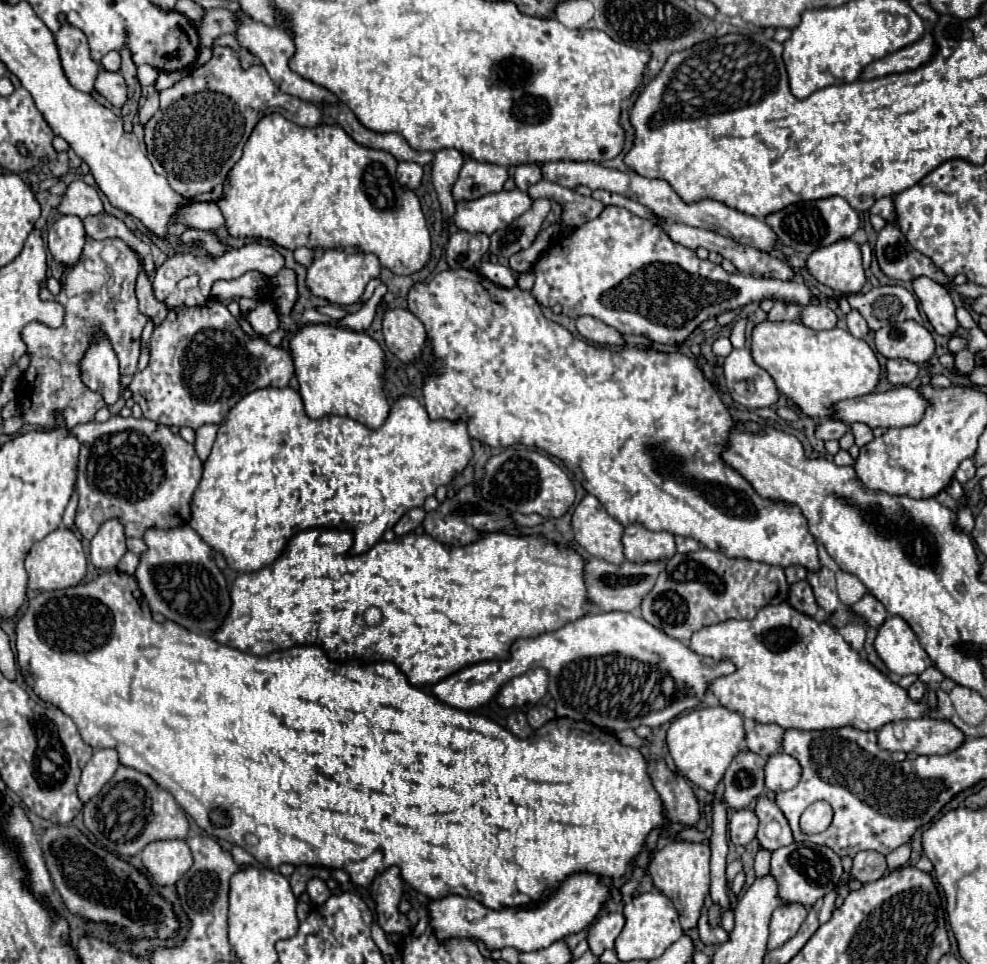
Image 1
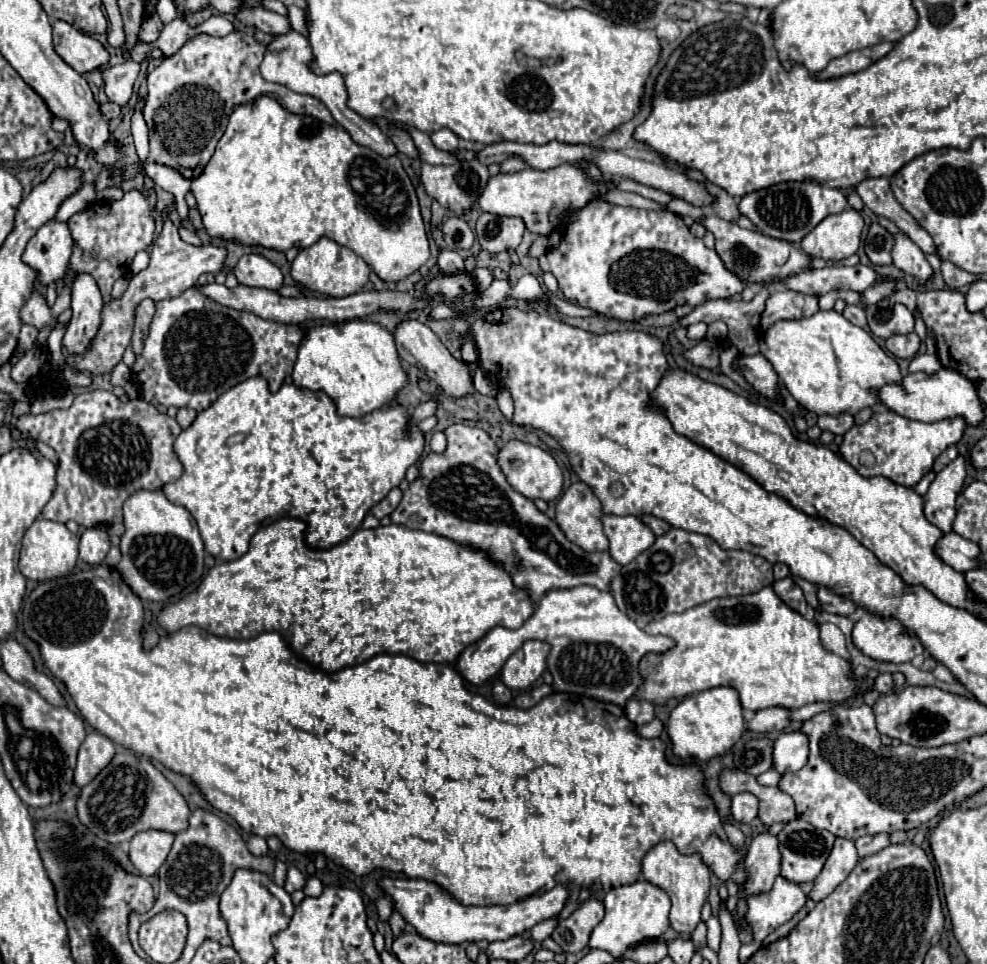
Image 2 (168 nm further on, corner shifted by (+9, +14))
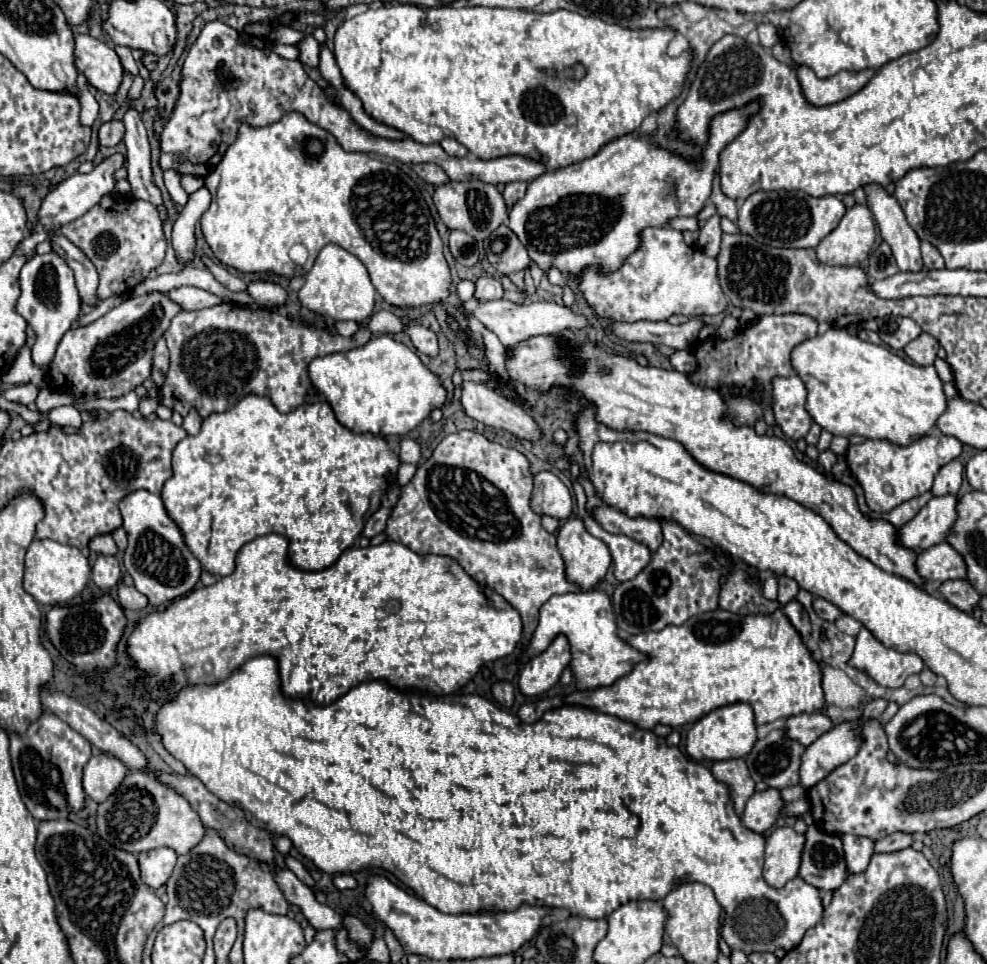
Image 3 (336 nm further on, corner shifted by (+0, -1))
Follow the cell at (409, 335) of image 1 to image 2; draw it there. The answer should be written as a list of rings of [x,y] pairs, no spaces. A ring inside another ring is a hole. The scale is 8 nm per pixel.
[[[401,320],[397,324],[397,328],[393,330],[393,336],[395,336],[395,344],[397,344],[397,352],[399,352],[401,360],[423,370],[429,378],[433,378],[445,390],[445,394],[449,394],[453,398],[461,398],[461,396],[475,392],[467,366],[461,360],[455,360],[449,354],[449,350],[443,346],[443,342],[425,324],[421,324],[419,320]]]

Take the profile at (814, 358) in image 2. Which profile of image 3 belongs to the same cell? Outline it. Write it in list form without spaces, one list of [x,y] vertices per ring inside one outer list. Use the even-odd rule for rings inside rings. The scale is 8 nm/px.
[[[830,327],[824,335],[800,343],[792,351],[792,367],[808,389],[806,411],[820,427],[828,429],[832,435],[862,435],[866,439],[884,439],[904,447],[928,435],[936,427],[938,417],[948,407],[948,399],[934,365],[914,365],[882,345],[872,345],[858,339],[856,335],[850,335],[846,329]]]

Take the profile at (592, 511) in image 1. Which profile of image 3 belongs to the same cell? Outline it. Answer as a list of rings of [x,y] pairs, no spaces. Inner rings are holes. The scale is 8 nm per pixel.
[[[570,517],[568,521],[562,523],[562,527],[558,529],[558,551],[564,559],[564,565],[566,565],[566,575],[568,575],[568,581],[570,583],[576,583],[582,591],[588,591],[592,589],[608,571],[610,563],[612,563],[612,557],[610,557],[610,551],[608,551],[608,545],[596,537],[592,537],[586,529],[584,529],[584,523],[582,519],[578,517]]]

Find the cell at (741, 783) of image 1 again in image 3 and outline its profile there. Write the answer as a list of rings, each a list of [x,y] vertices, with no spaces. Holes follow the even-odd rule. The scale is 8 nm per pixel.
[[[774,729],[764,739],[758,739],[744,759],[756,783],[764,781],[768,787],[784,789],[800,783],[798,769],[804,751],[806,747],[788,739],[784,729]]]

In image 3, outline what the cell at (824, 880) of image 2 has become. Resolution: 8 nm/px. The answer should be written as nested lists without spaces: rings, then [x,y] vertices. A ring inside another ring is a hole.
[[[840,835],[846,853],[846,865],[850,873],[862,873],[868,867],[870,857],[874,855],[874,841],[868,837]]]

